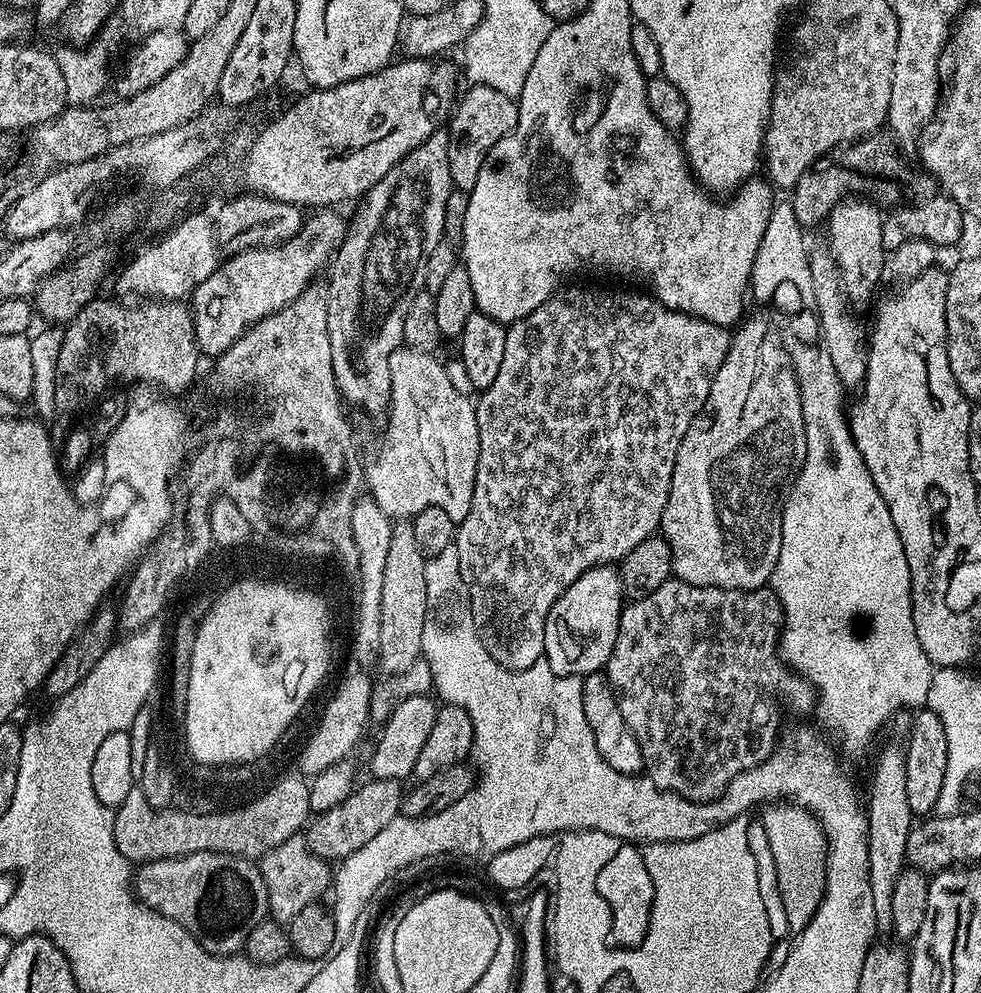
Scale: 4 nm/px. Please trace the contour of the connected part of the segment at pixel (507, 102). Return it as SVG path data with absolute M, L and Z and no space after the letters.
M472 84L465 92L463 89L446 124L453 189L466 193L474 190L474 182L478 182L478 172L482 170L490 150L514 130L517 122L518 104L513 97L481 84Z

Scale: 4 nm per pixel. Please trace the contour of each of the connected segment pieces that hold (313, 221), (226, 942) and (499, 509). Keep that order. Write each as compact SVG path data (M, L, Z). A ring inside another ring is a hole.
M313 211L294 238L229 255L202 286L192 291L190 307L196 321L196 347L205 357L215 358L232 348L247 328L294 302L319 277L316 275L329 267L348 234L346 220L336 212L339 211Z
M195 852L139 865L134 872L134 895L148 908L163 912L181 924L215 956L237 955L250 930L269 915L259 863L247 856L225 852Z
M568 286L563 290L558 290L546 302L542 302L542 306L538 306L538 310L526 314L526 318L515 320L514 323L507 325L506 354L502 354L502 366L498 369L498 374L494 377L492 385L483 389L479 393L480 400L475 401L476 417L478 418L478 470L474 474L474 498L470 502L470 514L466 514L464 521L457 527L454 546L458 550L458 566L462 570L462 582L466 582L466 590L470 594L470 610L474 614L474 626L478 638L482 642L482 646L486 646L486 654L490 654L490 658L494 658L494 662L498 662L504 668L509 668L511 672L526 670L530 666L534 666L534 662L538 662L544 656L546 618L550 614L554 602L558 602L558 598L564 593L564 589L574 582L578 582L578 578L582 578L582 574L586 574L586 570L599 568L601 565L608 566L613 562L623 560L626 554L630 554L630 550L634 550L634 546L638 546L638 542L642 542L659 529L662 510L666 510L666 498L670 494L670 482L674 474L674 462L678 458L678 446L682 446L682 438L686 438L686 430L690 430L690 422L694 422L694 418L702 410L706 398L710 394L714 374L718 374L718 366L722 366L732 341L732 332L725 325L706 322L697 316L687 316L684 312L667 308L655 296L645 294L643 291L640 291L641 293L611 292L608 288L572 287Z

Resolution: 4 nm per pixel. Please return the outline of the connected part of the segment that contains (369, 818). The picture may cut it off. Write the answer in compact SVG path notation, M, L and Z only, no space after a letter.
M369 779L369 784L361 783L338 806L319 813L307 825L306 839L310 850L318 858L329 862L345 860L354 850L366 846L374 834L379 834L385 826L401 815L400 804L404 800L405 789L399 780Z

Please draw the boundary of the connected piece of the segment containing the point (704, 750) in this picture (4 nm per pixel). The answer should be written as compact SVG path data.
M675 578L667 580L654 594L646 594L631 602L625 603L620 610L618 622L618 638L614 642L614 650L610 654L606 665L606 675L612 684L612 689L618 702L618 710L622 710L622 718L626 718L626 726L638 742L638 750L644 755L643 771L649 780L654 782L663 792L679 792L681 794L696 794L700 784L708 794L726 792L728 783L739 772L750 770L758 766L772 755L781 735L780 728L780 696L789 696L792 699L792 708L796 712L811 713L816 707L818 699L817 689L810 681L802 676L795 675L791 668L780 658L779 640L783 623L783 605L771 587L763 588L703 588L687 584Z

